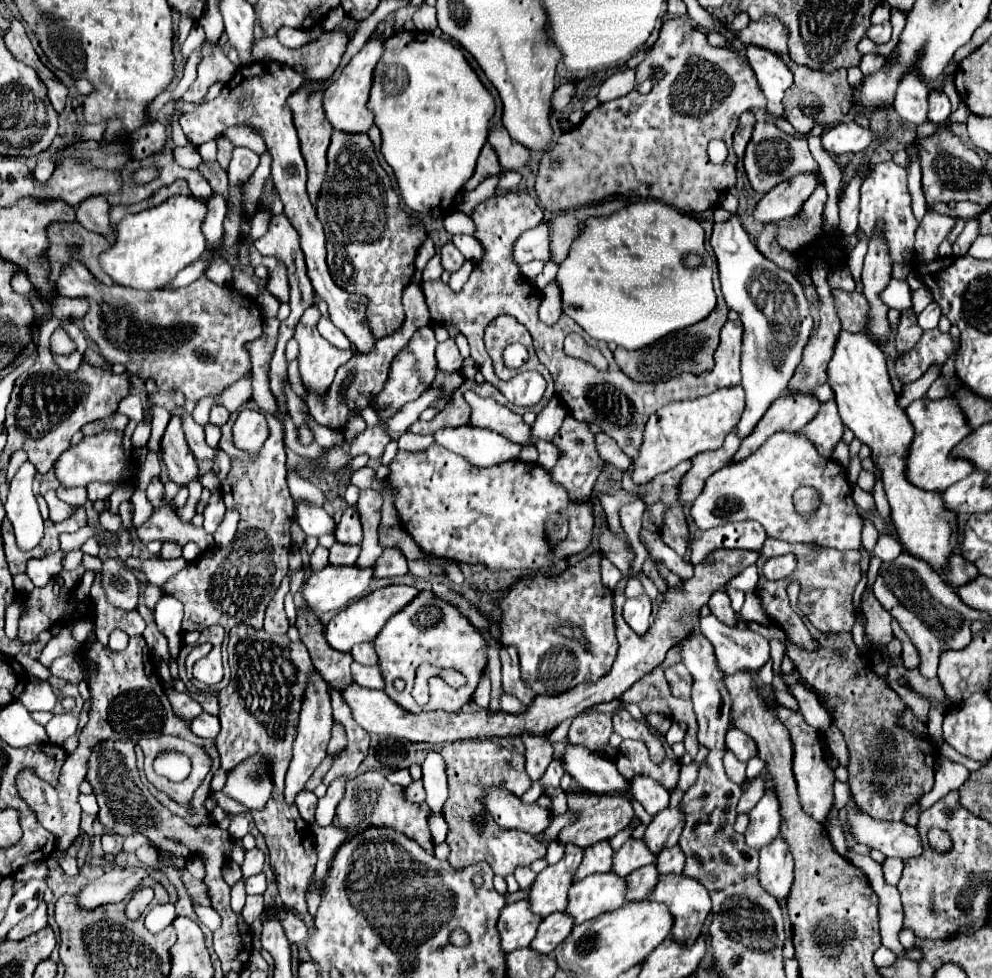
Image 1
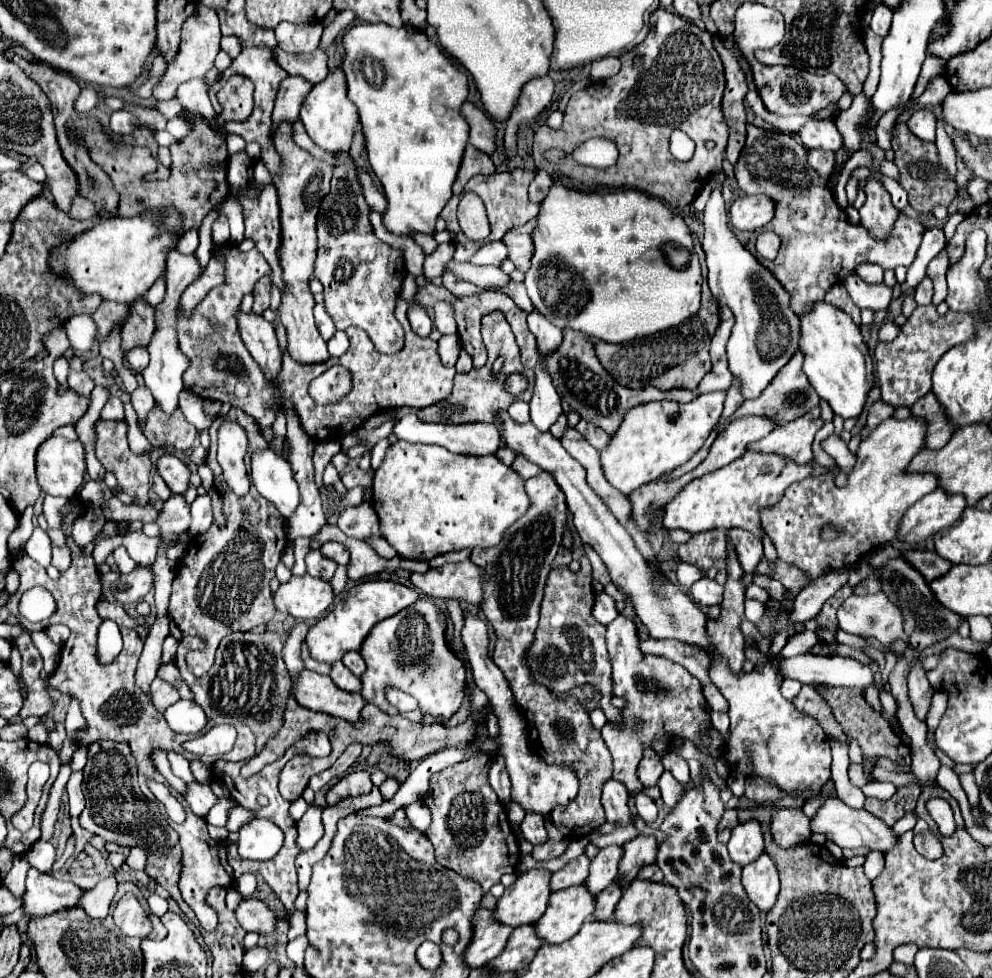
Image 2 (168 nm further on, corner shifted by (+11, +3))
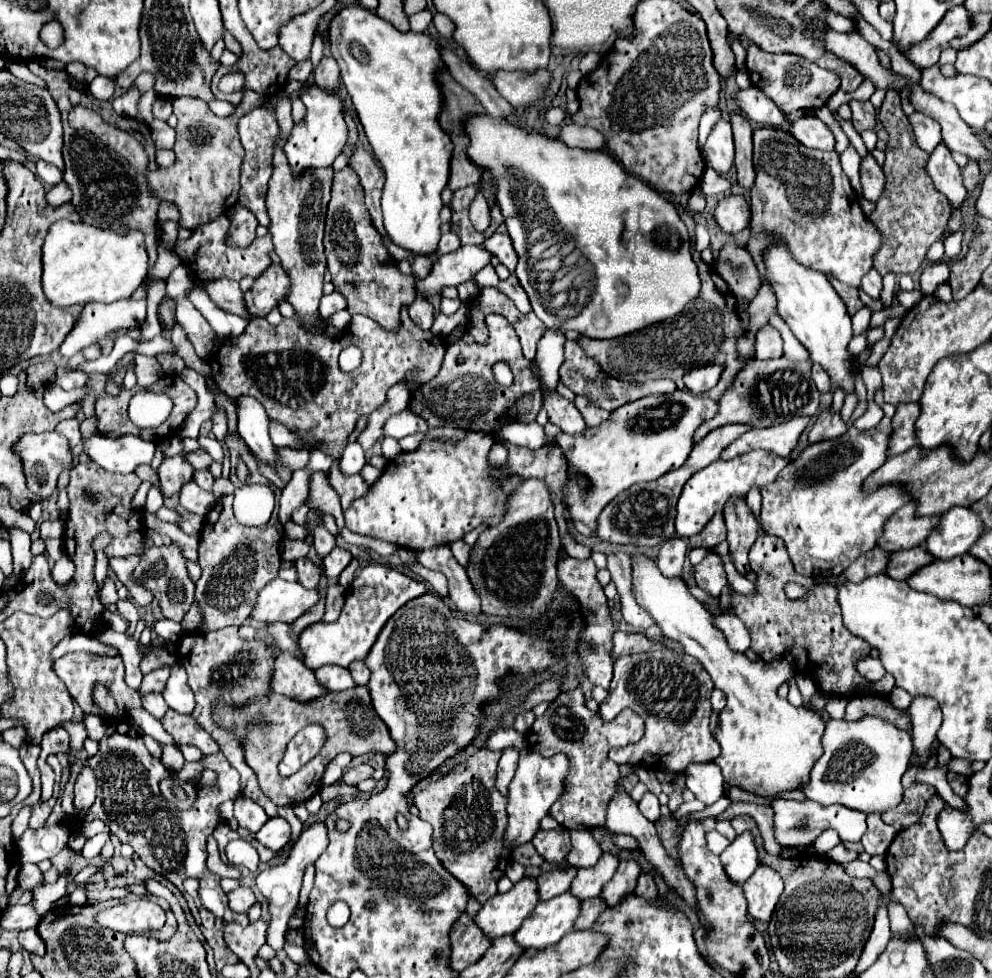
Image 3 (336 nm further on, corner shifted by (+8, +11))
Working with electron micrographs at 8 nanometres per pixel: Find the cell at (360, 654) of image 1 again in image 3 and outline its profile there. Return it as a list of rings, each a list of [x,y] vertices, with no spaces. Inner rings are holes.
[[[352,662],[352,666],[348,670],[350,670],[356,684],[368,684],[370,670],[368,670],[368,666],[364,662]]]

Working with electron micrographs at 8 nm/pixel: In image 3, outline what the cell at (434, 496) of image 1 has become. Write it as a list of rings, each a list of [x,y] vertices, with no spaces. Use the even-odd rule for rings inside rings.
[[[468,432],[464,440],[424,438],[416,450],[400,452],[394,460],[390,460],[382,476],[370,486],[368,494],[352,502],[352,506],[344,512],[346,528],[378,540],[394,542],[400,548],[412,552],[420,552],[434,546],[452,544],[480,524],[486,524],[488,528],[496,526],[496,522],[504,518],[504,502],[508,500],[508,494],[512,494],[516,486],[524,484],[524,478],[516,478],[516,474],[510,474],[504,480],[496,478],[496,474],[508,474],[508,468],[492,466],[488,462],[488,452],[492,444],[494,438],[484,432]]]

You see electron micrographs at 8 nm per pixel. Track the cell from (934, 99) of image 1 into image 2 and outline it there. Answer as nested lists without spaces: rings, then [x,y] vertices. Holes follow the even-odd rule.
[[[915,110],[911,114],[911,118],[907,120],[907,126],[917,138],[921,138],[925,142],[935,142],[935,116],[933,116],[933,112]]]

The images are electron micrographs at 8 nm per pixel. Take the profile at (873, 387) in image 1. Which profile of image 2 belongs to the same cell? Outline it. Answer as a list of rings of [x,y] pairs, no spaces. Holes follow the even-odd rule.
[[[815,302],[805,314],[799,314],[801,338],[799,350],[805,356],[803,372],[817,390],[817,394],[829,402],[833,412],[841,418],[859,418],[863,412],[867,392],[875,386],[874,361],[859,326],[849,314],[827,302]]]

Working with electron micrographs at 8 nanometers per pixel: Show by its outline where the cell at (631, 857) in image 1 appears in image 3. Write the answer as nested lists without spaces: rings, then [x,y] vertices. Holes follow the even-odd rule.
[[[604,852],[594,866],[578,870],[578,874],[570,886],[570,892],[580,900],[598,896],[602,892],[604,884],[614,876],[616,868],[618,868],[618,854]]]

